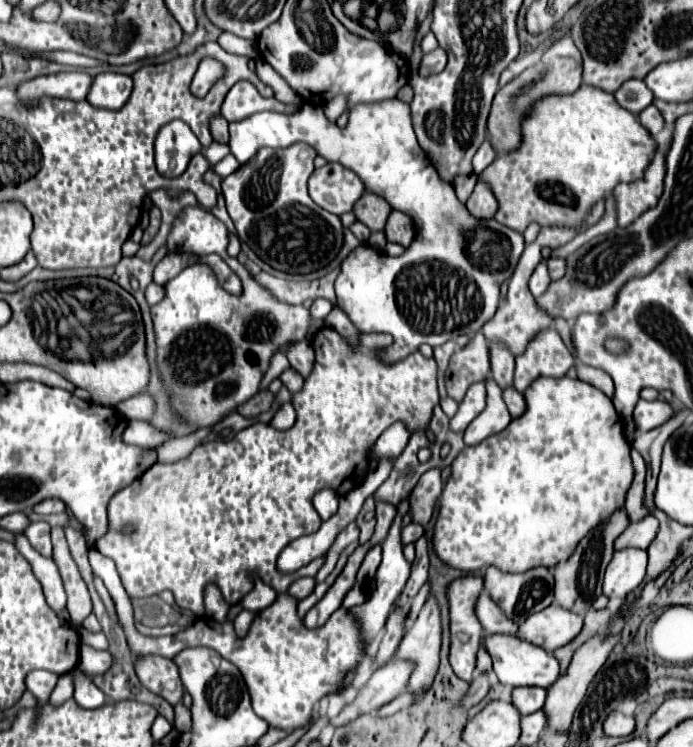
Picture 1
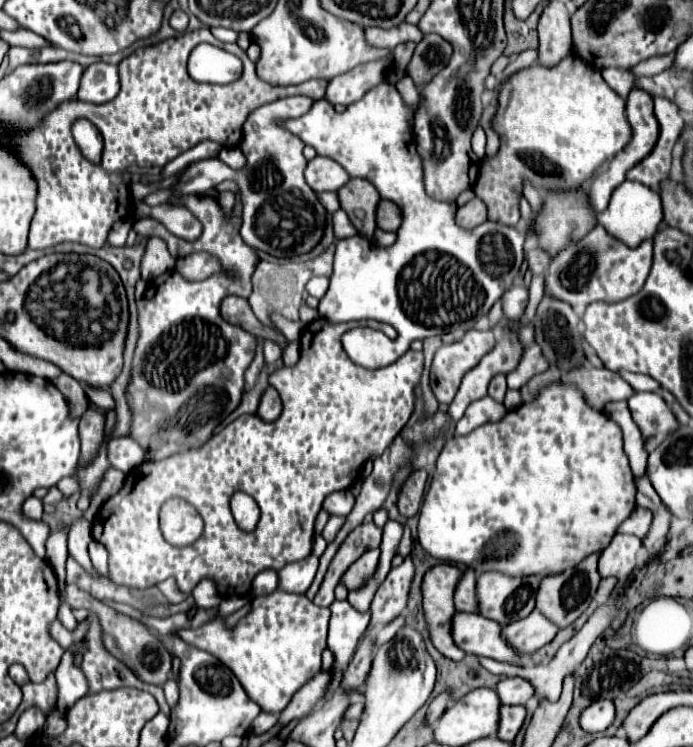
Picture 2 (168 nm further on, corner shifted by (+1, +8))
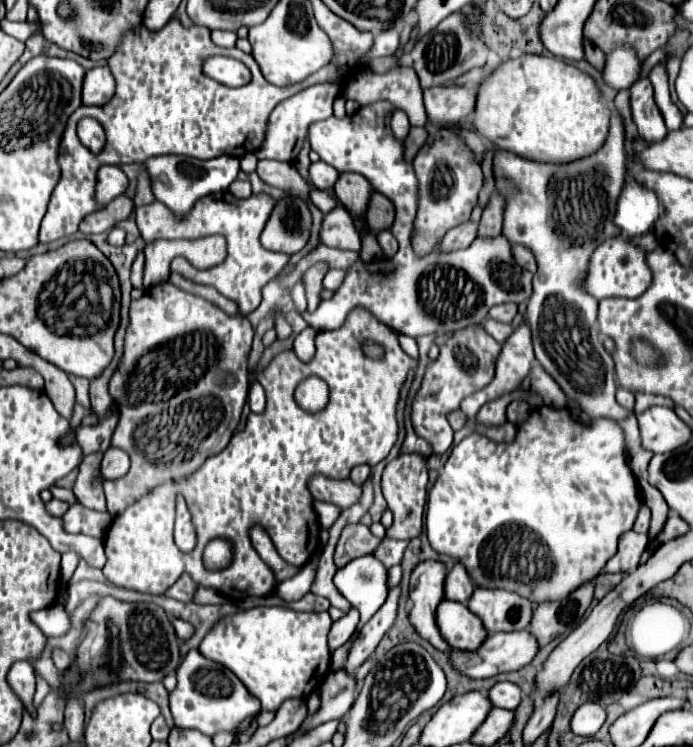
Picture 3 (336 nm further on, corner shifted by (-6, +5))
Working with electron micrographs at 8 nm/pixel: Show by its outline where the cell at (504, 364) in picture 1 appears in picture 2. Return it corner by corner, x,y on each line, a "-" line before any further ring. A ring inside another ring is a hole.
497,374
491,384
489,384
489,396
493,396
495,400
503,400
505,392
507,392
507,376
505,374

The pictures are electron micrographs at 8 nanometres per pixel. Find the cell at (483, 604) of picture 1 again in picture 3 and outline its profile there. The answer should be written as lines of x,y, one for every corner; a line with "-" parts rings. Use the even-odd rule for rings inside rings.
454,563
452,569
446,573
444,597
446,599
452,599
452,601
466,603
468,601
468,595
472,595
472,591
474,591
472,579
464,571
464,565
462,563

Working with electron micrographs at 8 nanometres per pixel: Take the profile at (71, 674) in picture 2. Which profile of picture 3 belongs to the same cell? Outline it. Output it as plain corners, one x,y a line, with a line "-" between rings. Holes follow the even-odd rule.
52,649
52,661
54,661
54,665
58,667
58,669
66,669
72,661
70,661
70,655
66,653
66,651
62,651
62,649

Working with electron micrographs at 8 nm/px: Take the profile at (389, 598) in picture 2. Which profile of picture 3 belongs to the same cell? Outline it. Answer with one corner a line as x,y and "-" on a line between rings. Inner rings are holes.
396,587
388,593
388,599
380,607
380,611
376,611
376,615
360,629
360,633
348,653
348,659
346,659
344,669
348,675
354,675
354,671
374,653
374,649
378,647
384,633
392,627
392,623
396,619
396,609
398,609
398,597
400,597
400,587

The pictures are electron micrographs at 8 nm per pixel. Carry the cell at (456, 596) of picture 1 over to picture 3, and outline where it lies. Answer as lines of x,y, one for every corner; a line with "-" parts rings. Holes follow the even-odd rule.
422,561
412,569
410,575
410,599
412,609
408,611
408,619
416,633
430,641
440,651
450,651
448,643
444,643
438,627
436,627
436,607
444,599
444,573
446,567
440,561

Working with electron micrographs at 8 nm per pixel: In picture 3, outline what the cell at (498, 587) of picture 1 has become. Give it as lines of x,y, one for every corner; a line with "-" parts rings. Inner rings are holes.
474,587
474,593
470,595
466,605
482,621
488,635
498,631
526,629
536,609
534,603
528,603
528,599
520,599
520,595
482,587

